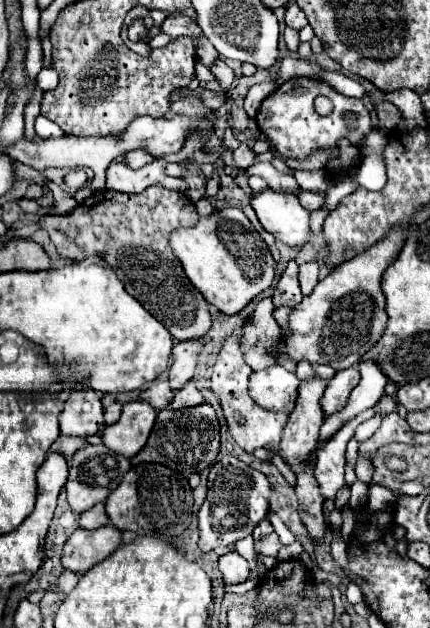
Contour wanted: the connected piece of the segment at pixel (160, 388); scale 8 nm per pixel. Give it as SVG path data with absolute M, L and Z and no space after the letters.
M159 381L159 383L151 385L149 389L145 389L145 391L139 395L139 399L147 401L147 403L153 405L157 411L161 411L161 409L169 407L173 395L175 395L175 393L169 389L169 383L167 383L167 381Z

